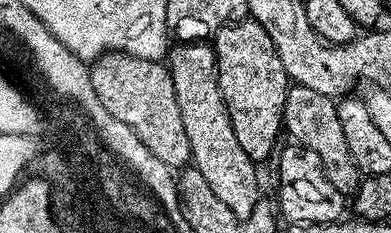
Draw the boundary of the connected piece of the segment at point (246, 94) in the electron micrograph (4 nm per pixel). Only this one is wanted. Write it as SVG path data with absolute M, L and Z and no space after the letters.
M251 18L242 19L237 24L227 23L223 28L215 29L214 36L216 77L234 126L234 138L238 138L242 150L246 150L254 162L261 162L272 151L277 151L276 139L282 136L284 107L290 87L282 58L278 58L270 34Z

